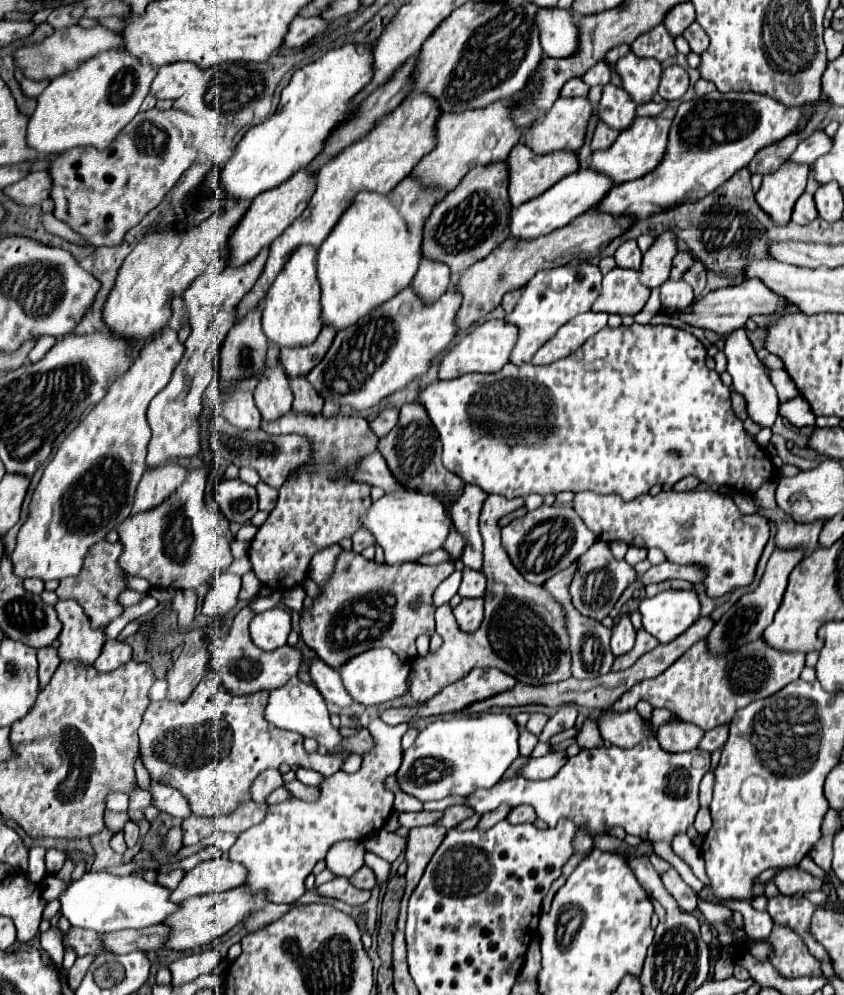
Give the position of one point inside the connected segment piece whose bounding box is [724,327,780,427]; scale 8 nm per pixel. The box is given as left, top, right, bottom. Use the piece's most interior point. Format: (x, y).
(746, 369)

